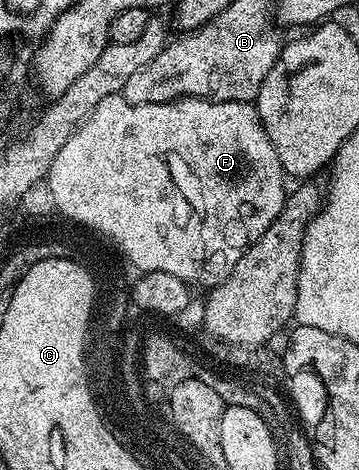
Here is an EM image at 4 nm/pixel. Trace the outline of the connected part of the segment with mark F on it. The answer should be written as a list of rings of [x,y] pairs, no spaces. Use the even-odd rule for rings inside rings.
[[[118,94],[111,98],[103,98],[103,102],[99,102],[93,113],[77,127],[75,134],[67,138],[63,150],[55,154],[53,165],[49,167],[47,193],[71,216],[105,228],[106,232],[112,232],[125,251],[129,252],[129,256],[132,256],[142,268],[162,268],[170,274],[175,274],[175,278],[184,280],[194,289],[212,290],[229,278],[231,270],[235,270],[235,262],[239,262],[239,258],[247,254],[247,250],[263,234],[263,230],[267,230],[267,226],[275,222],[275,218],[285,205],[287,195],[285,183],[287,177],[275,154],[275,146],[271,146],[265,127],[262,126],[257,109],[252,103],[239,100],[182,98],[172,100],[169,104],[135,106]]]

